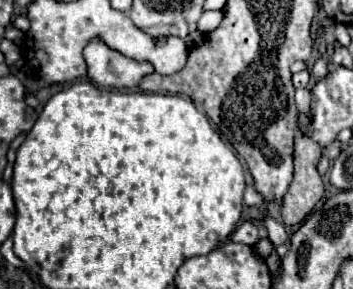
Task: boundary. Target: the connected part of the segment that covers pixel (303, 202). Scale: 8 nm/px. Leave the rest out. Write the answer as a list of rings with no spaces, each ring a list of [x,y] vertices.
[[[309,135],[295,139],[295,175],[283,197],[281,217],[285,225],[299,225],[323,197],[323,181],[317,171],[321,145]]]

